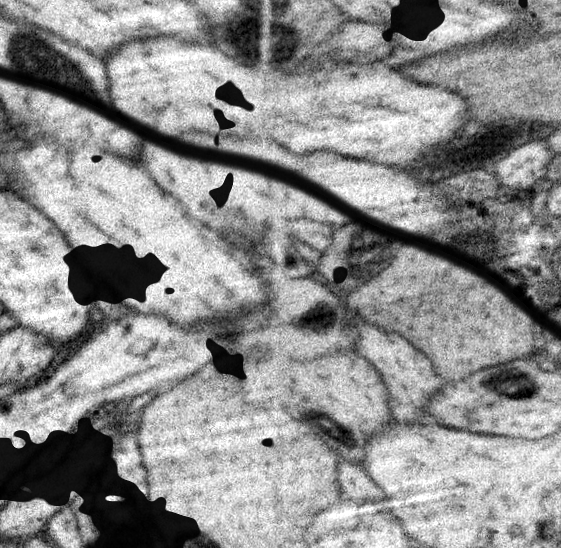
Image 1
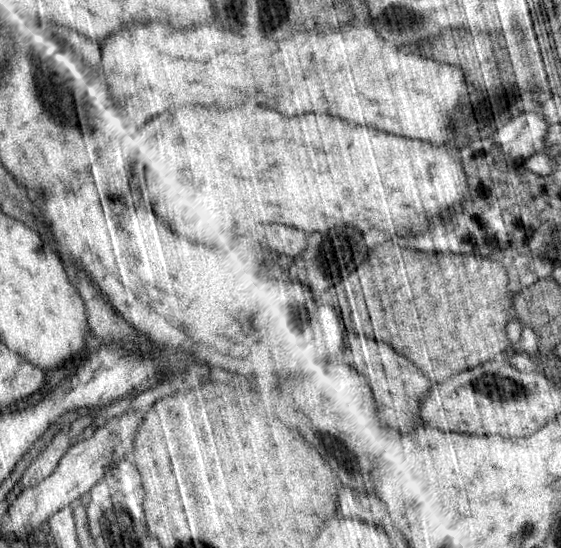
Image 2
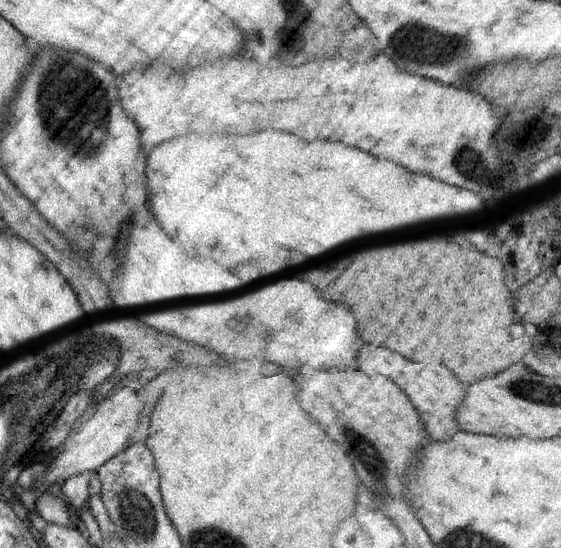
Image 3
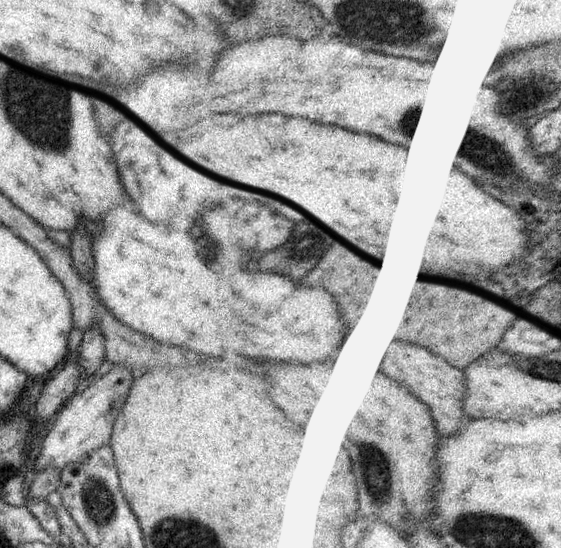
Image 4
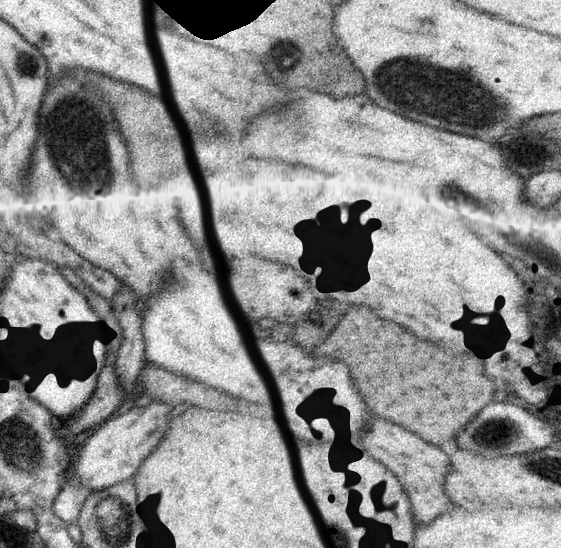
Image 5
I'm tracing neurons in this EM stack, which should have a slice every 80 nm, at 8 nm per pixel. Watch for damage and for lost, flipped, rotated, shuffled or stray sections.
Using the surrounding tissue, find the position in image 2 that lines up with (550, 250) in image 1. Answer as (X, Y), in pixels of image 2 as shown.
(539, 219)

